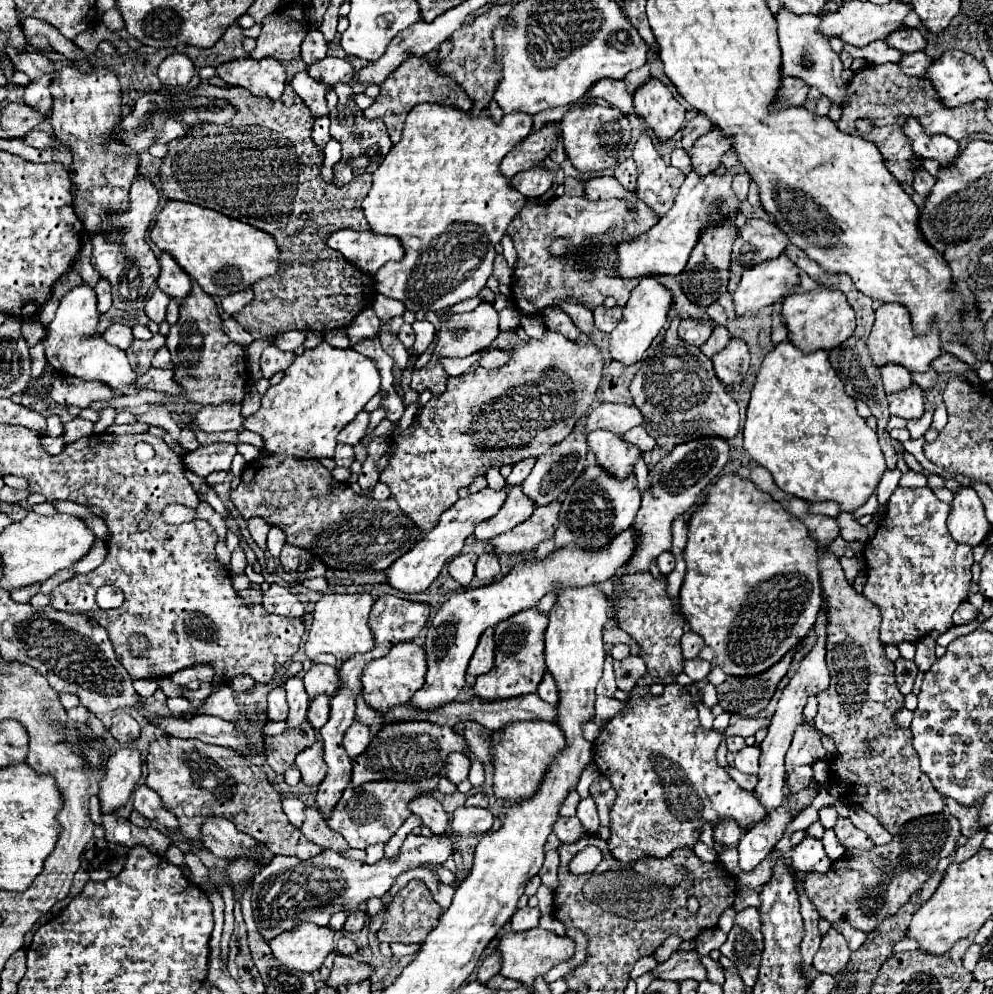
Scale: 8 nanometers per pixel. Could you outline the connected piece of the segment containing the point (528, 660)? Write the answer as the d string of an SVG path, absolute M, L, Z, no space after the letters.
M526 609L512 615L510 621L502 621L500 625L494 627L494 641L496 641L494 667L482 677L476 677L476 683L472 685L472 691L480 701L500 701L504 697L536 693L538 683L546 673L546 665L544 665L546 625L548 625L548 615L536 609Z

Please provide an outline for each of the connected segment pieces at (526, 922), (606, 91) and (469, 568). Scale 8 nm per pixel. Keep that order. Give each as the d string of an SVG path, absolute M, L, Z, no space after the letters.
M524 907L524 909L518 909L518 911L512 915L510 927L512 927L512 931L528 931L528 929L538 927L538 919L540 919L538 909Z
M612 79L598 81L596 85L592 85L592 89L588 89L586 97L600 97L600 99L608 101L610 105L618 107L626 115L632 109L632 95L626 91L624 81L612 81Z
M462 553L458 557L454 557L450 563L448 563L448 573L450 577L460 583L462 587L468 587L472 577L474 577L474 565L476 565L476 559L478 555L476 553Z

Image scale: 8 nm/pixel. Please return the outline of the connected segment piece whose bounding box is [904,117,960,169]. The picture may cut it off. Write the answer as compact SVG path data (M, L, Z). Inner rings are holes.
M912 117L906 121L904 133L908 133L910 141L912 141L912 149L918 157L924 159L934 159L938 161L942 167L952 169L952 161L960 155L960 147L958 141L950 139L948 135L936 135L936 137L928 137L920 123L914 121Z

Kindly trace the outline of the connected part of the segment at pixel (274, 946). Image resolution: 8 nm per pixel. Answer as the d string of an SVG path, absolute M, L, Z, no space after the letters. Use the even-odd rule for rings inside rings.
M300 923L280 933L280 937L274 937L268 945L284 967L312 973L320 969L326 955L334 951L334 931L330 927Z

